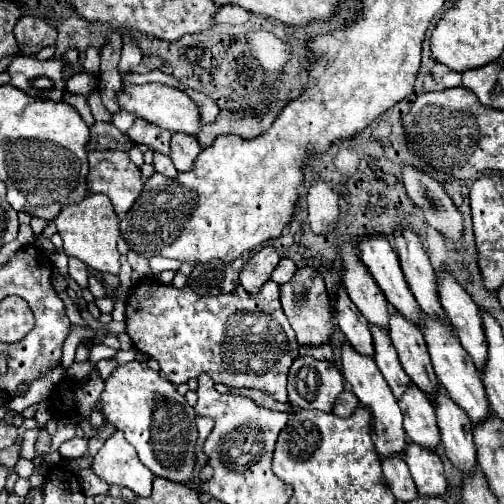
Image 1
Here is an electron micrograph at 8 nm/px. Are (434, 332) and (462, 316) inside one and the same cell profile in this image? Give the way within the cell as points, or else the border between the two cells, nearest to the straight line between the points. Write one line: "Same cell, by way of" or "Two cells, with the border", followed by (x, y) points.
Two cells, with the border (448, 323), (454, 327), (456, 335), (460, 340), (460, 345), (472, 358), (476, 369), (482, 373)

